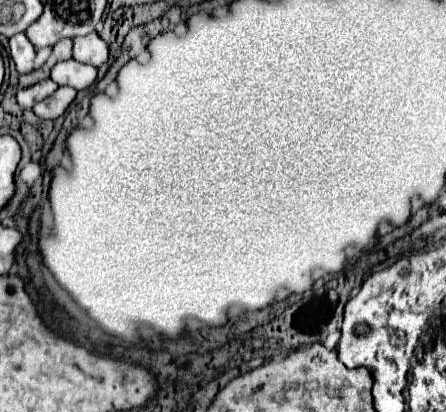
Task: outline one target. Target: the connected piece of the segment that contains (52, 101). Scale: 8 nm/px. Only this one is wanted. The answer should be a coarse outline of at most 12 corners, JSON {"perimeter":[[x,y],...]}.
{"perimeter":[[58,87],[34,105],[40,119],[58,119],[76,97],[76,89]]}

